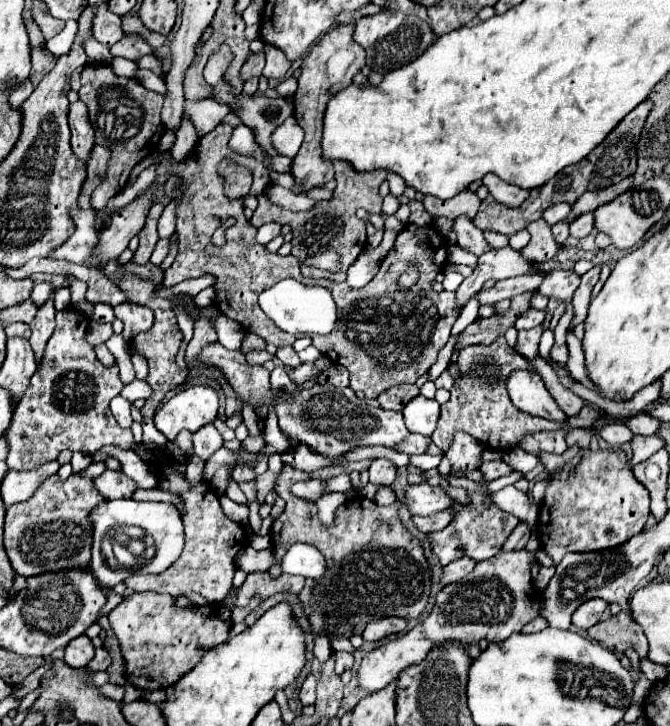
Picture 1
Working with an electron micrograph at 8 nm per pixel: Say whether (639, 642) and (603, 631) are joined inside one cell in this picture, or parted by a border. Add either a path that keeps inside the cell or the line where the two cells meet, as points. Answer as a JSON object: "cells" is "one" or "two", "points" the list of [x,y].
{"cells":"one","points":[[619,635]]}

